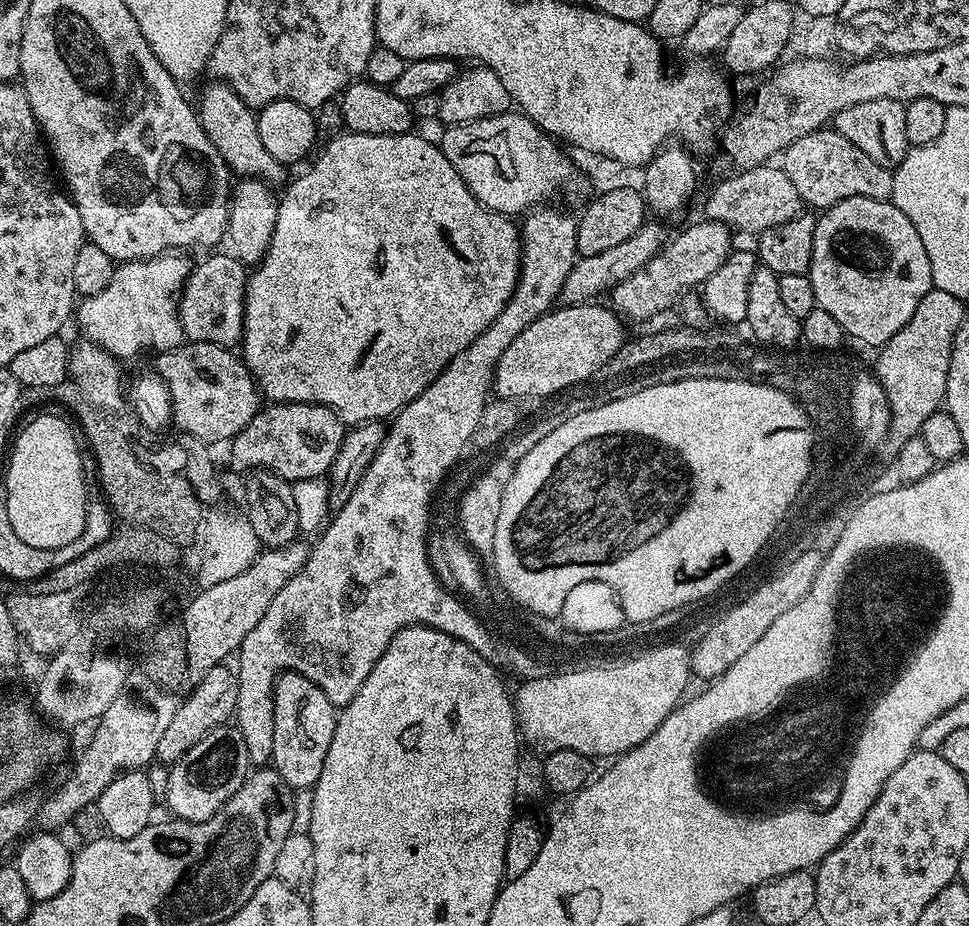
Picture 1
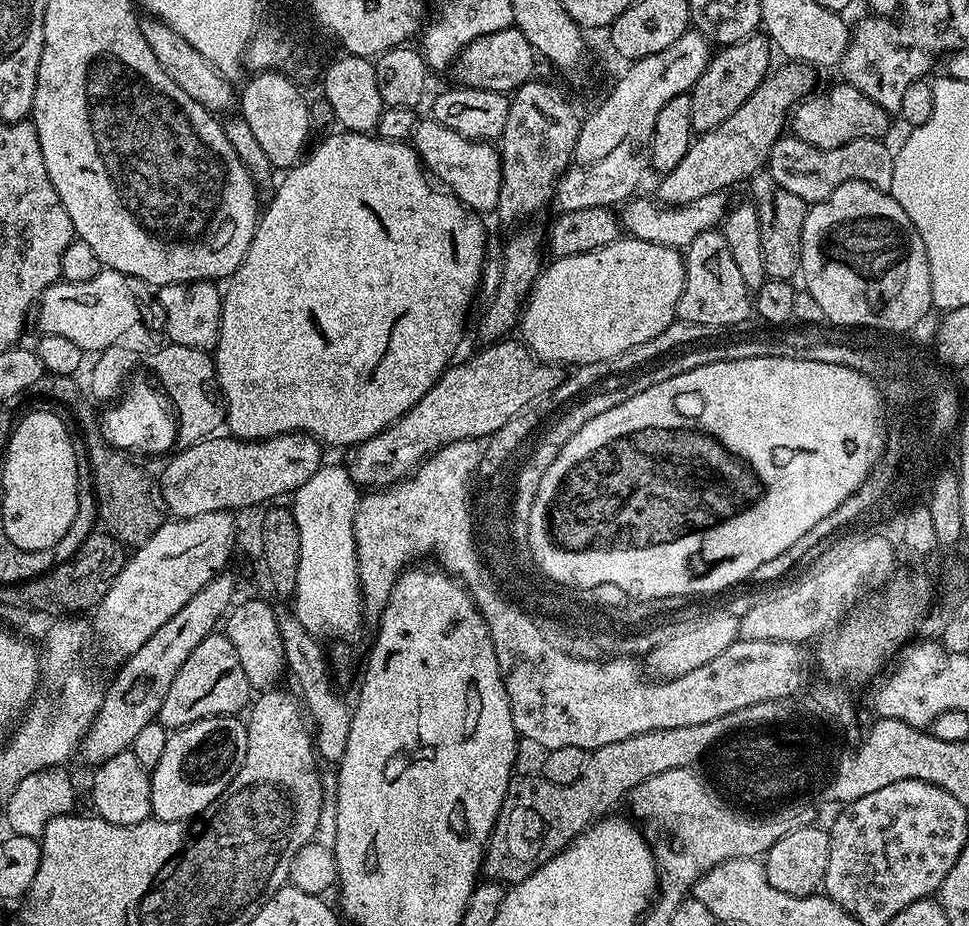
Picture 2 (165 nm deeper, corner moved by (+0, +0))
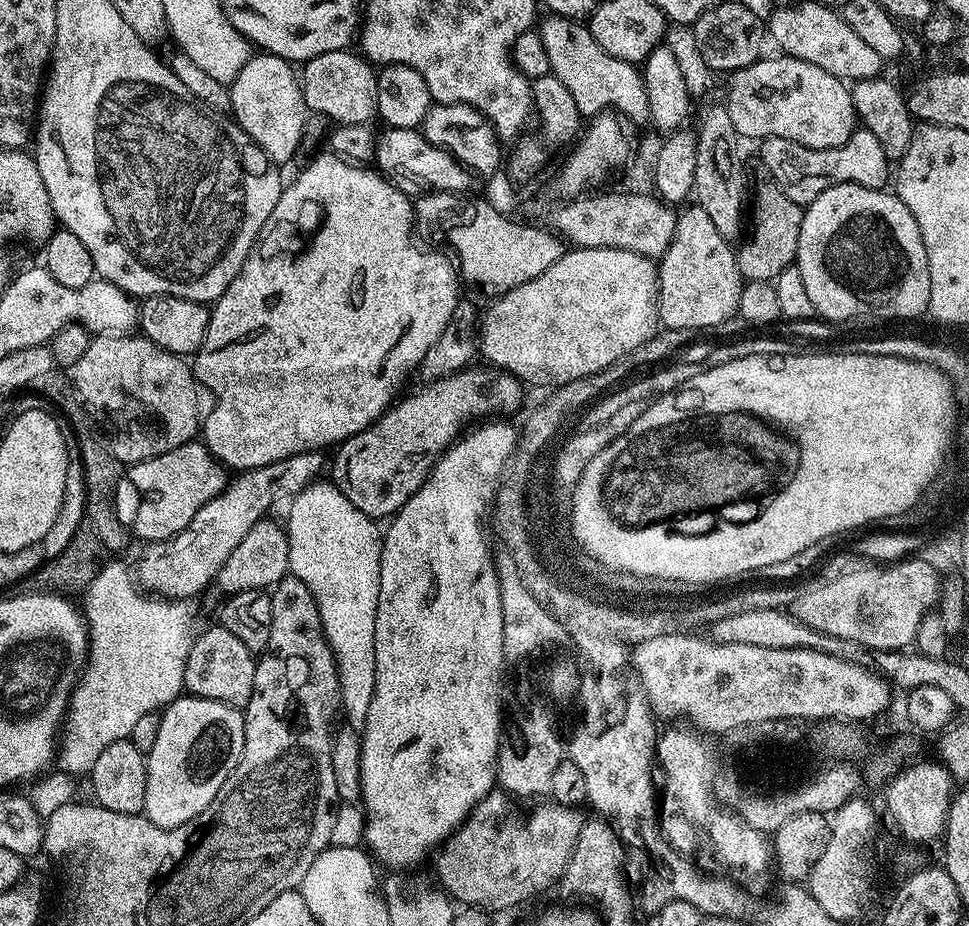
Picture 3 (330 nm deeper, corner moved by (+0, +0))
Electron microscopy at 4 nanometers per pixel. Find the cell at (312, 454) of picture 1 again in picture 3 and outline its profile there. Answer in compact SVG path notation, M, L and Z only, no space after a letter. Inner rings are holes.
M200 442L183 444L174 450L166 450L166 454L131 465L126 472L127 483L129 480L144 495L136 508L136 521L131 521L131 531L135 535L137 532L144 542L155 542L169 540L186 530L186 526L194 522L194 514L224 491L224 475L224 465Z

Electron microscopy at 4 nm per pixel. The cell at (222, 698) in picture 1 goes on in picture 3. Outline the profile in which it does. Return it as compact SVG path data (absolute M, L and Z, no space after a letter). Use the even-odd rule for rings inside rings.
M222 626L208 628L199 633L193 641L190 658L186 662L184 687L193 696L207 700L217 700L231 708L247 709L254 694L254 674L257 657L248 649L246 642L235 634L230 634Z

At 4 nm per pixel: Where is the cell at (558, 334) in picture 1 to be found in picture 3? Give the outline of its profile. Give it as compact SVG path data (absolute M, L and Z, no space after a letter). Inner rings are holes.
M468 366L453 376L427 383L421 387L421 392L416 392L405 400L397 399L370 427L354 434L335 449L336 461L333 464L331 461L330 464L331 483L335 484L338 490L342 490L342 494L346 494L346 498L350 498L350 502L354 502L358 510L362 510L362 514L373 518L395 516L400 507L424 485L425 478L432 473L437 460L461 435L465 427L463 424L470 416L478 416L494 408L519 406L521 381L510 373L501 372L491 366L474 367Z

